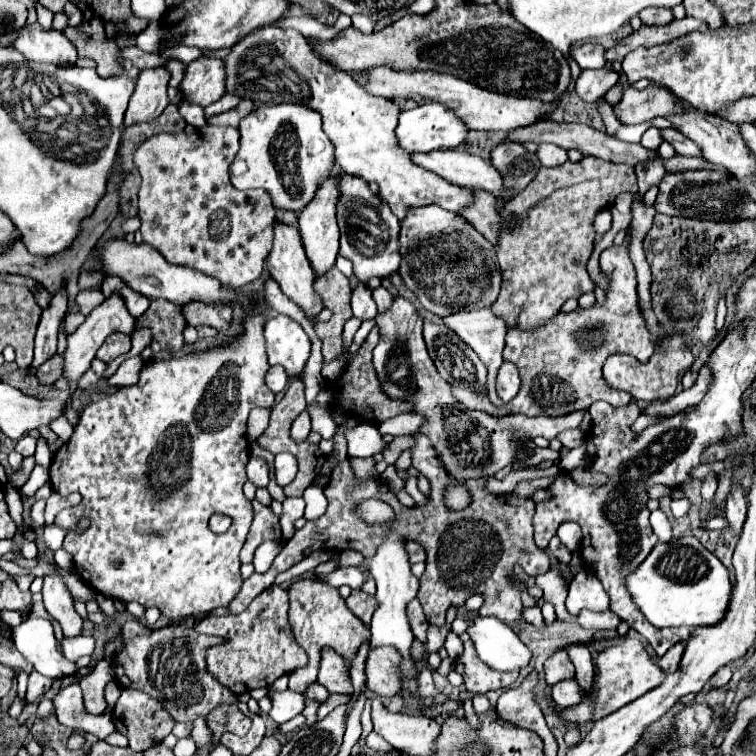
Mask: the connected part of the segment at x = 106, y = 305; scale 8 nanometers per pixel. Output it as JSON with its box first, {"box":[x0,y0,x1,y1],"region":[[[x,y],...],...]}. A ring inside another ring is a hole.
{"box":[63,294,135,392],"region":[[[113,294],[101,306],[97,306],[75,332],[67,334],[67,350],[63,352],[63,378],[69,384],[69,392],[77,390],[79,378],[91,368],[91,360],[95,358],[95,352],[103,344],[103,338],[107,338],[113,332],[131,334],[133,332],[133,322],[135,322],[135,318],[129,314],[125,302],[121,300],[121,296]]]}

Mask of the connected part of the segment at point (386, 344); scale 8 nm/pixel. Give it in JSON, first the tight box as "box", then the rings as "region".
{"box":[373,298,583,480],"region":[[[395,298],[391,310],[377,316],[377,326],[381,328],[381,342],[373,350],[373,368],[377,372],[383,394],[387,398],[407,400],[409,404],[413,404],[411,412],[425,418],[425,422],[421,424],[421,432],[433,442],[443,468],[455,480],[491,478],[497,470],[513,462],[513,454],[521,438],[545,436],[547,440],[553,440],[557,434],[569,428],[577,428],[583,418],[581,410],[557,418],[527,418],[521,414],[495,418],[491,414],[471,410],[453,398],[451,386],[437,374],[423,342],[423,320],[409,300]]]}

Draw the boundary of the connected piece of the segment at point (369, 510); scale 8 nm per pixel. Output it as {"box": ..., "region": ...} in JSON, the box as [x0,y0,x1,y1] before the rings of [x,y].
{"box":[357,501,395,524],"region":[[[364,501],[357,506],[357,514],[367,524],[391,524],[395,512],[385,502],[377,504],[376,501]]]}

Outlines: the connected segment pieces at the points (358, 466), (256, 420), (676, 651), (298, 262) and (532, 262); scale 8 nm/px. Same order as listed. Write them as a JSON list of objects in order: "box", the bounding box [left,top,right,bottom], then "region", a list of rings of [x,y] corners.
[{"box":[351,458,375,482],"region":[[[351,458],[351,468],[357,482],[371,480],[371,470],[375,468],[375,458]]]},{"box":[247,407,270,442],"region":[[[256,407],[251,410],[247,421],[247,437],[256,442],[266,430],[270,419],[270,409]]]},{"box":[657,644,685,672],"region":[[[675,644],[673,648],[669,648],[669,652],[657,660],[657,664],[665,670],[665,672],[673,672],[679,668],[679,662],[681,662],[681,654],[683,654],[685,646],[683,644]]]},{"box":[267,220,323,318],"region":[[[275,220],[273,232],[275,232],[275,238],[273,238],[273,248],[271,248],[269,256],[267,256],[267,270],[277,280],[277,284],[281,286],[283,294],[289,296],[297,306],[301,306],[303,312],[309,318],[313,318],[315,314],[321,312],[323,304],[321,304],[321,298],[317,298],[317,294],[313,290],[315,274],[313,274],[313,270],[309,266],[309,260],[305,256],[301,236],[299,236],[299,232],[297,232],[297,228],[293,224],[283,224],[279,220]]]},{"box":[491,156,637,332],"region":[[[585,156],[581,162],[565,162],[553,168],[545,168],[545,166],[539,168],[531,184],[503,206],[503,210],[499,212],[501,232],[497,244],[497,258],[499,258],[503,284],[499,298],[493,302],[491,310],[495,316],[505,320],[509,330],[517,326],[519,330],[529,332],[539,326],[545,326],[559,314],[565,300],[579,298],[581,294],[587,292],[595,292],[595,282],[589,278],[585,270],[595,240],[593,218],[605,206],[607,208],[613,206],[615,198],[621,192],[637,194],[635,170],[625,164],[613,164],[601,158]]]}]

